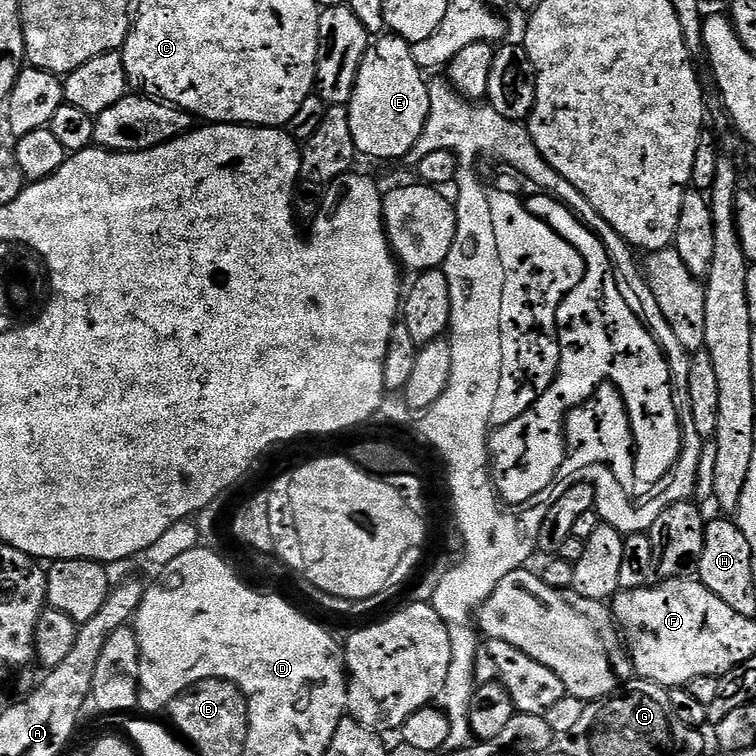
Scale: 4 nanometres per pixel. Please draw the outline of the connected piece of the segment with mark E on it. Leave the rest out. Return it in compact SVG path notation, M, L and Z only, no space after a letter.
M384 34L369 47L356 74L347 105L355 151L376 160L400 160L415 149L430 110L428 80L414 62L412 45L400 36Z

